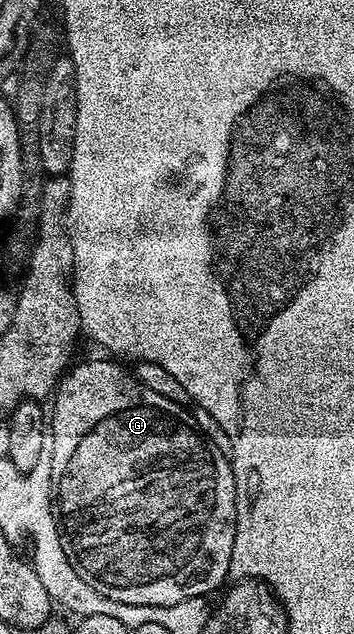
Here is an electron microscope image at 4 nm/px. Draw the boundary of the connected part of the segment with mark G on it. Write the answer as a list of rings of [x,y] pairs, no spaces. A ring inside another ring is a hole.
[[[110,360],[84,361],[82,372],[90,376],[90,380],[86,376],[77,376],[74,370],[67,371],[58,381],[52,396],[54,417],[51,415],[48,420],[48,455],[52,462],[50,483],[56,497],[56,515],[60,521],[62,539],[68,545],[84,582],[121,604],[136,604],[144,608],[168,607],[197,596],[209,597],[209,592],[227,583],[230,574],[232,542],[236,534],[234,469],[230,467],[228,456],[197,430],[187,409],[169,400],[164,393],[157,392],[154,386],[141,384],[137,375],[130,373],[129,376],[120,365],[113,364],[118,362]]]

